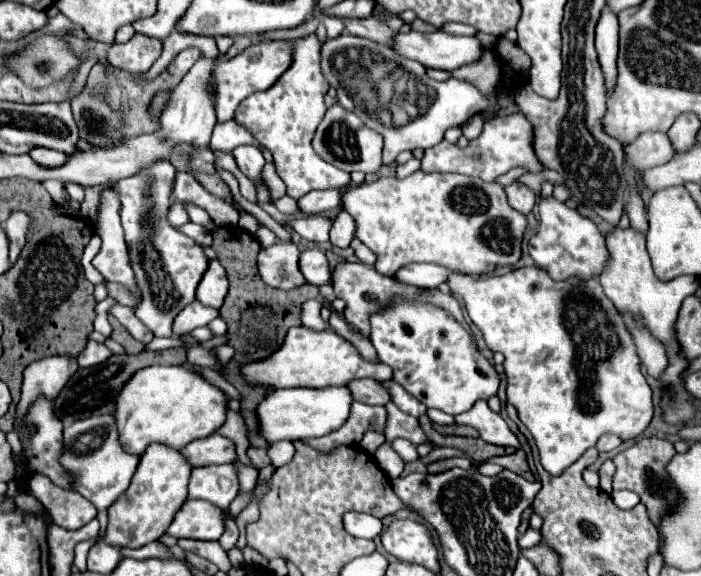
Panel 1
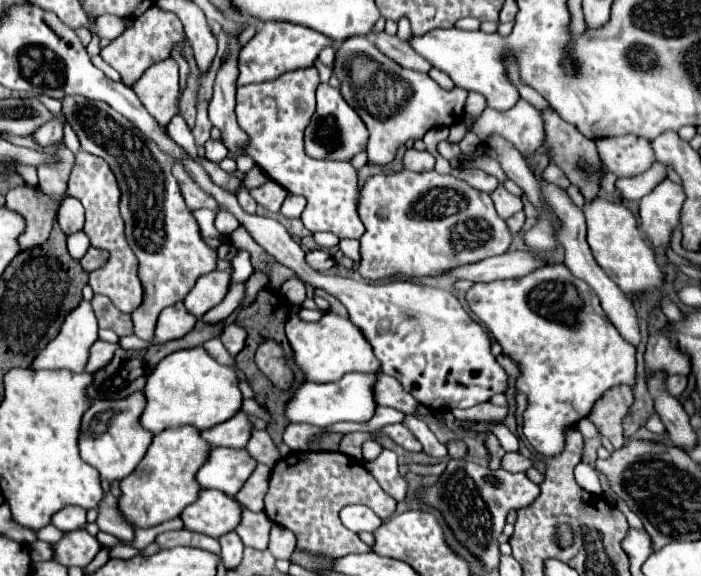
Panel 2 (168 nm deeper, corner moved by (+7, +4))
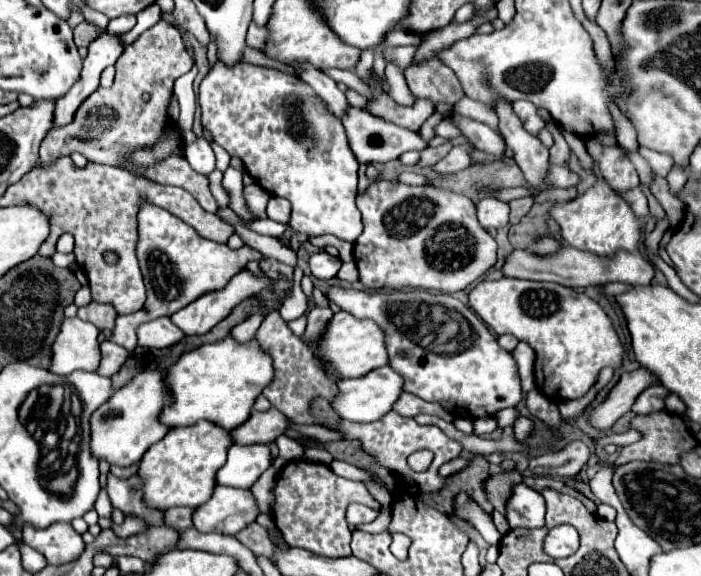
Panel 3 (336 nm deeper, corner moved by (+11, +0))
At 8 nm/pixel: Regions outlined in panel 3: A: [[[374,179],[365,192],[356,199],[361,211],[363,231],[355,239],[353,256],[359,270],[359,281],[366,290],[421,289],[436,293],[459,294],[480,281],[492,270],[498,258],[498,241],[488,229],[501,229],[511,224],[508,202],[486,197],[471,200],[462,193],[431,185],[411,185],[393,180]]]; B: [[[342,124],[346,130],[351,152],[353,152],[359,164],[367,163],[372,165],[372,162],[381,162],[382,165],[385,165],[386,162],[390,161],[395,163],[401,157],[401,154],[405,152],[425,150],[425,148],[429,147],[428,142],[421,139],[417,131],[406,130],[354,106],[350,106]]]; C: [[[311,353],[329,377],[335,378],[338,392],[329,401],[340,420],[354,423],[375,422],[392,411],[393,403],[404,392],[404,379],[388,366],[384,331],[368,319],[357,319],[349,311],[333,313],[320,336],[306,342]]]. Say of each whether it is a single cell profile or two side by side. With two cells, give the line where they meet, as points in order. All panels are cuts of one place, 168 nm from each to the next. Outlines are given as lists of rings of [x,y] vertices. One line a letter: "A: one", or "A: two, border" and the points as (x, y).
A: two, border (476, 201), (477, 220), (487, 229)
B: one
C: two, border (387, 365), (380, 365), (358, 377), (340, 378), (337, 380)

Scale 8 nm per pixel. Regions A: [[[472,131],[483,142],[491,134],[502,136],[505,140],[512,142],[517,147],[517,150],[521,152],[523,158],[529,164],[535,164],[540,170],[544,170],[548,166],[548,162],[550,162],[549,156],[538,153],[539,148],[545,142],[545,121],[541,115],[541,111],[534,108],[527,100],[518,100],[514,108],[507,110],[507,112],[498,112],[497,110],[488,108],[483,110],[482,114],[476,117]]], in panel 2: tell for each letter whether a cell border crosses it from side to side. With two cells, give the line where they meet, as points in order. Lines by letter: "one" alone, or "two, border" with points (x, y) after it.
A: one

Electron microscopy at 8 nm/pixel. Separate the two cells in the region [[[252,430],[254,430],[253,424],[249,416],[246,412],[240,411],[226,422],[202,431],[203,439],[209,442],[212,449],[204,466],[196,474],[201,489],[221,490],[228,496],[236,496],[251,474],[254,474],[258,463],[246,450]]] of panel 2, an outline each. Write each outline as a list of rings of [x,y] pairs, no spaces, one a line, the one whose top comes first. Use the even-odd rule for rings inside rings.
[[[244,411],[237,412],[222,424],[202,431],[203,439],[209,442],[211,448],[246,448],[250,440],[253,424]]]
[[[213,448],[204,466],[197,472],[196,480],[201,489],[221,490],[235,497],[254,474],[257,463],[246,448]]]

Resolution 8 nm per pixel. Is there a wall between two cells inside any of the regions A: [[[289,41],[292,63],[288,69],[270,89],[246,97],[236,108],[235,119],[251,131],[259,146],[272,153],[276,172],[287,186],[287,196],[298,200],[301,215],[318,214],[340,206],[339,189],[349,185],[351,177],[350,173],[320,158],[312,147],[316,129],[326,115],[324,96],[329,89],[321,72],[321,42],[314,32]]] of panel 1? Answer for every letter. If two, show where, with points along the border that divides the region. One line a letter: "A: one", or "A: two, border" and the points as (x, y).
A: two, border (338, 189), (314, 189), (297, 199)

